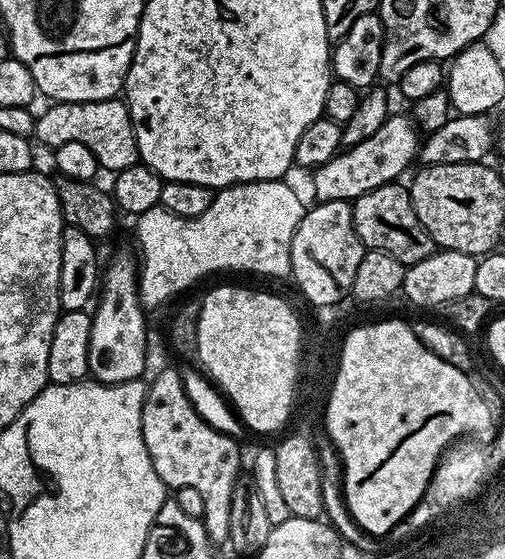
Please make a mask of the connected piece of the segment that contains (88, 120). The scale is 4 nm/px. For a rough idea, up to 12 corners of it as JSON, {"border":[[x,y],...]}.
{"border":[[123,98],[48,105],[34,139],[78,141],[109,173],[140,163]]}

